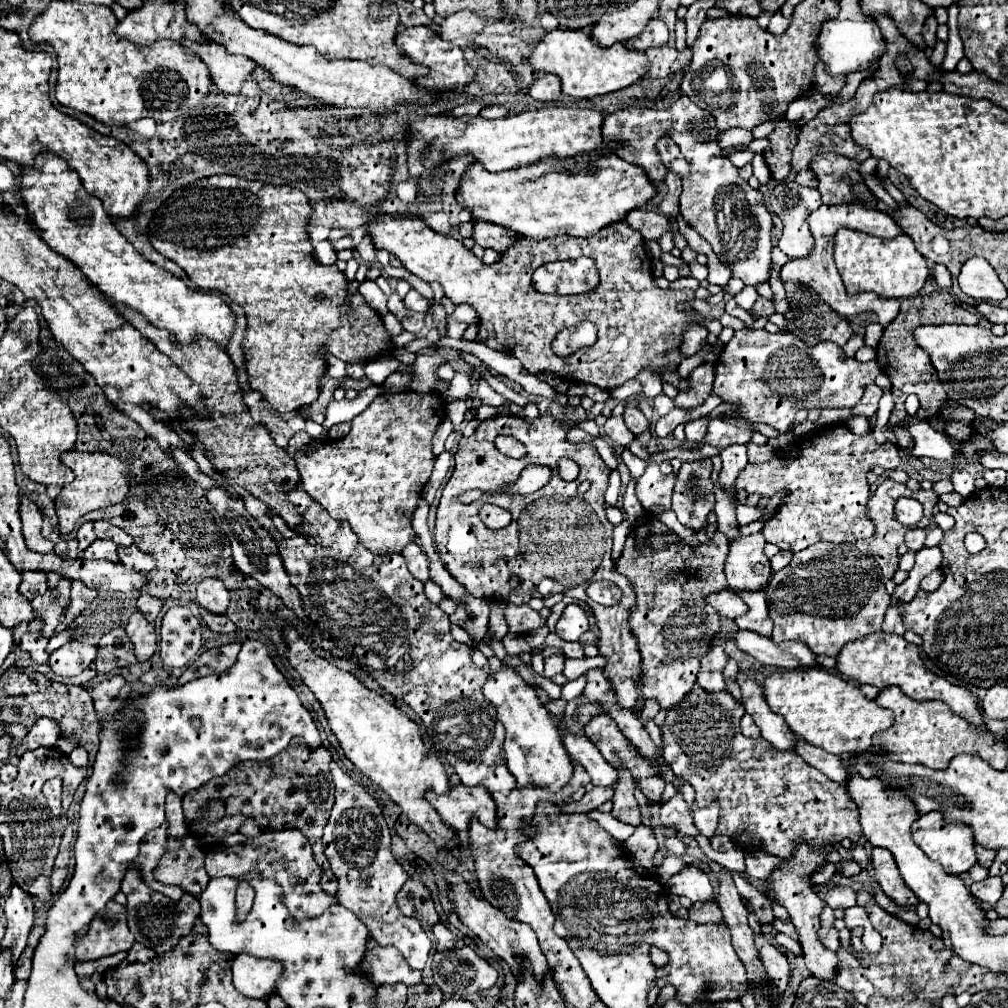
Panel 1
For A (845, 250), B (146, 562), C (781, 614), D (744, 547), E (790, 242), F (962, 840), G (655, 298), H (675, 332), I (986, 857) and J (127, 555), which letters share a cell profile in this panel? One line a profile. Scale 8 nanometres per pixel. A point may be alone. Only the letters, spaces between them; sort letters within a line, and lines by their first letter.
A
B J
C
D
E
F
G H
I

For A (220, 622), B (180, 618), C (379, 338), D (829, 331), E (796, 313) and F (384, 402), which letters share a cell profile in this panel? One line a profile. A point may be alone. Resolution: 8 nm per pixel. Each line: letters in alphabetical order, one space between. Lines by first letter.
A
B
C
D E
F

